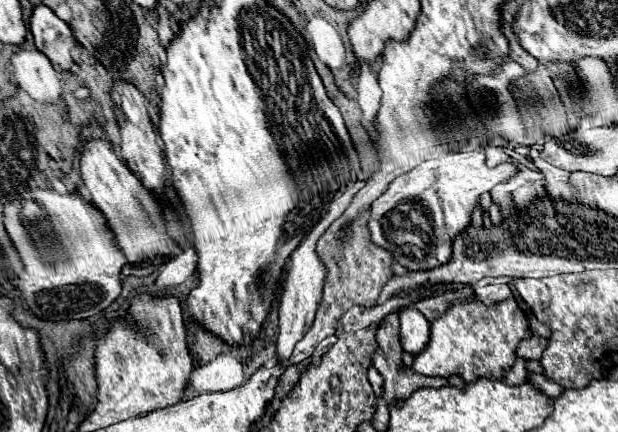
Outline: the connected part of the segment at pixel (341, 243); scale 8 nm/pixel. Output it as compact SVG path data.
M380 168L380 172L376 174L376 180L372 180L370 184L366 184L366 186L354 196L352 204L346 208L346 212L344 212L338 220L334 220L332 226L326 230L326 234L320 238L320 242L318 242L318 254L320 254L320 258L322 258L322 262L324 262L324 266L326 266L326 270L328 270L328 274L326 274L326 284L324 284L324 296L322 296L322 302L320 302L320 306L318 306L314 326L312 326L310 332L296 344L296 348L294 348L294 352L292 352L290 360L288 360L290 364L298 364L298 362L310 358L310 354L314 352L314 348L316 348L324 338L328 338L328 336L332 336L332 334L336 332L336 324L338 324L340 316L342 316L350 306L354 306L354 304L358 304L358 306L374 306L374 304L376 304L376 298L378 298L378 294L380 294L380 290L382 290L382 286L392 278L390 264L394 262L394 258L392 258L392 254L390 254L388 250L378 248L376 244L372 244L368 226L366 226L366 220L368 220L368 208L370 208L372 200L376 200L376 198L388 188L386 182L392 182L394 178L396 178L396 176L386 176L386 172L382 172L382 168Z

